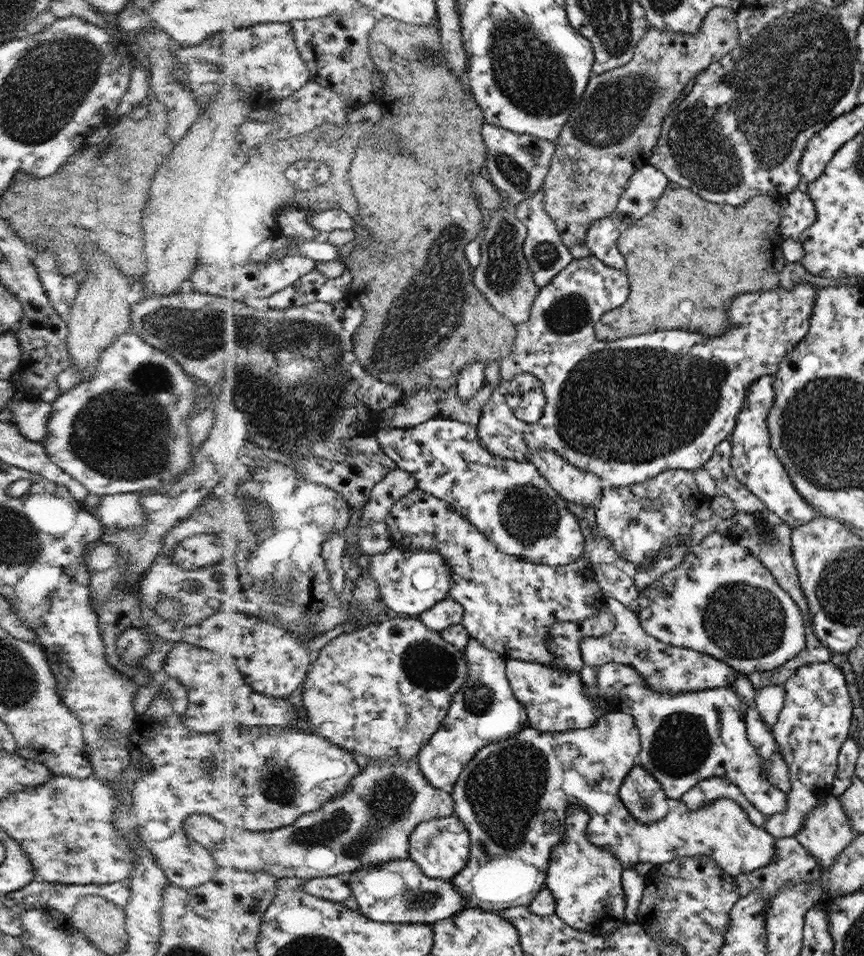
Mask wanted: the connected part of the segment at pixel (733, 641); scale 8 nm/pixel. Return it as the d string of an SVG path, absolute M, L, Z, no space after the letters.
M711 533L688 551L685 559L670 572L639 592L640 624L664 644L695 649L716 657L742 674L771 671L795 658L806 646L806 618L795 599L778 583L763 561L743 545L728 541L720 533Z

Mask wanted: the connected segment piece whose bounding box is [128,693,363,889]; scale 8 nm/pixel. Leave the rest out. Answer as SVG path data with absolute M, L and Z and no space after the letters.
M160 693L146 711L137 715L136 724L128 733L133 749L131 760L151 764L151 771L140 775L131 788L131 809L138 823L141 843L154 855L168 883L186 889L209 882L219 869L212 854L186 836L184 823L188 816L200 813L228 826L234 823L239 830L276 832L292 826L301 816L322 810L333 798L348 791L363 769L353 752L328 738L316 733L306 734L296 727L264 726L248 731L236 727L218 733L194 732L175 713L173 700L164 693Z

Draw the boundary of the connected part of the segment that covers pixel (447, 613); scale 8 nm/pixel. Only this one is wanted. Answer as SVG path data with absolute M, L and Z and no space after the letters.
M450 596L446 600L439 601L430 611L425 612L422 619L431 630L442 633L448 627L462 624L466 615L464 605Z

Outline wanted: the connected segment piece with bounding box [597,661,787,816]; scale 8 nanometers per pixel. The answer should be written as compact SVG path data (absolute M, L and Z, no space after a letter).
M615 661L603 664L597 671L597 676L599 696L607 704L609 712L625 712L634 717L642 734L642 750L638 763L660 781L668 797L680 800L682 795L686 795L704 779L722 777L739 785L744 796L764 815L776 815L786 810L787 793L772 784L767 777L764 758L747 736L746 704L743 704L742 696L734 688L728 686L678 694L656 692L647 684L642 673L631 665Z

